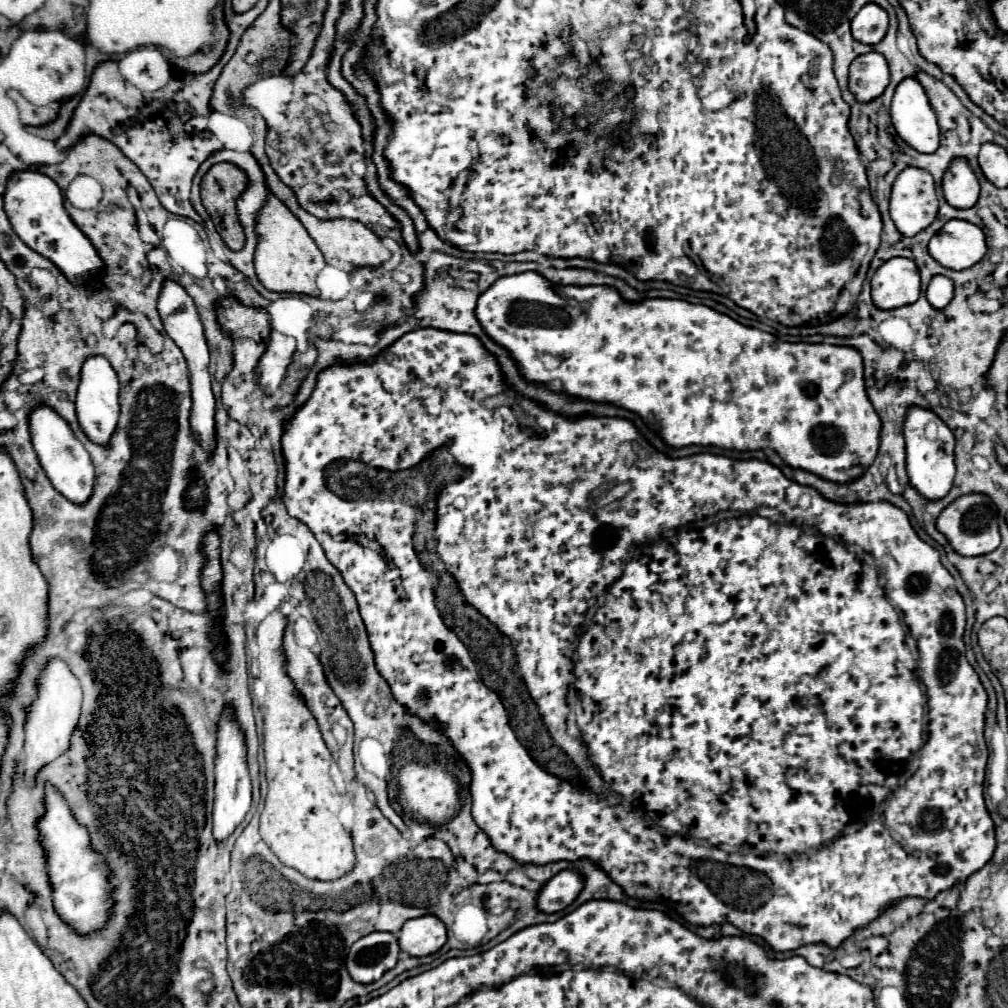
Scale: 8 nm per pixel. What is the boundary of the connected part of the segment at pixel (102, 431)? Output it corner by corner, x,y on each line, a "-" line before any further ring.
100,355
86,359
82,367
82,381
80,381
78,395
76,395
76,411
78,411
78,423
82,431
94,443
108,445
116,431
118,417
120,417
120,381
112,365

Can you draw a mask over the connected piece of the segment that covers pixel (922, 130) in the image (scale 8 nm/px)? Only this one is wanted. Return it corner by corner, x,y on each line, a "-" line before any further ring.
908,77
904,79
892,97
892,125
900,139
920,153
934,153
940,145
940,129
936,115
928,103
924,87

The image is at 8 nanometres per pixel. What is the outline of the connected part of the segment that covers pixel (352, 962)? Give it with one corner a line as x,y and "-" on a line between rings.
370,933
358,939
348,957
346,967
354,981
372,983
398,963
400,945
392,933

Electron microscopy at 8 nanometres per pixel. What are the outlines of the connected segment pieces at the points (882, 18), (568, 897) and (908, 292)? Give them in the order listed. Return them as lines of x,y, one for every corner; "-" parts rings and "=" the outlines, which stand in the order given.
868,3
852,19
852,35
856,41
866,45
876,45
884,39
888,31
888,15
882,7
=
560,871
538,893
536,907
542,913
556,913
566,909
582,889
582,879
576,871
=
888,259
872,277
872,299
880,309
910,305
920,297
920,273
912,259

